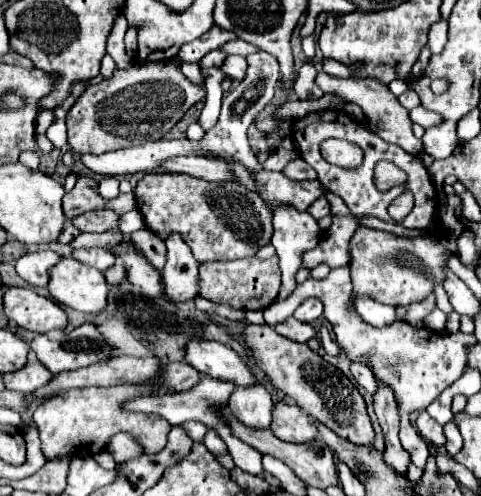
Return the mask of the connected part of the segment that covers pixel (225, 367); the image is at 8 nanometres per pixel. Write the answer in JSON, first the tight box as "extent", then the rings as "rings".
{"extent":[186,340,256,386],"rings":[[[190,340],[186,346],[186,362],[200,374],[232,382],[234,386],[254,386],[256,378],[244,360],[226,344],[212,340]]]}

